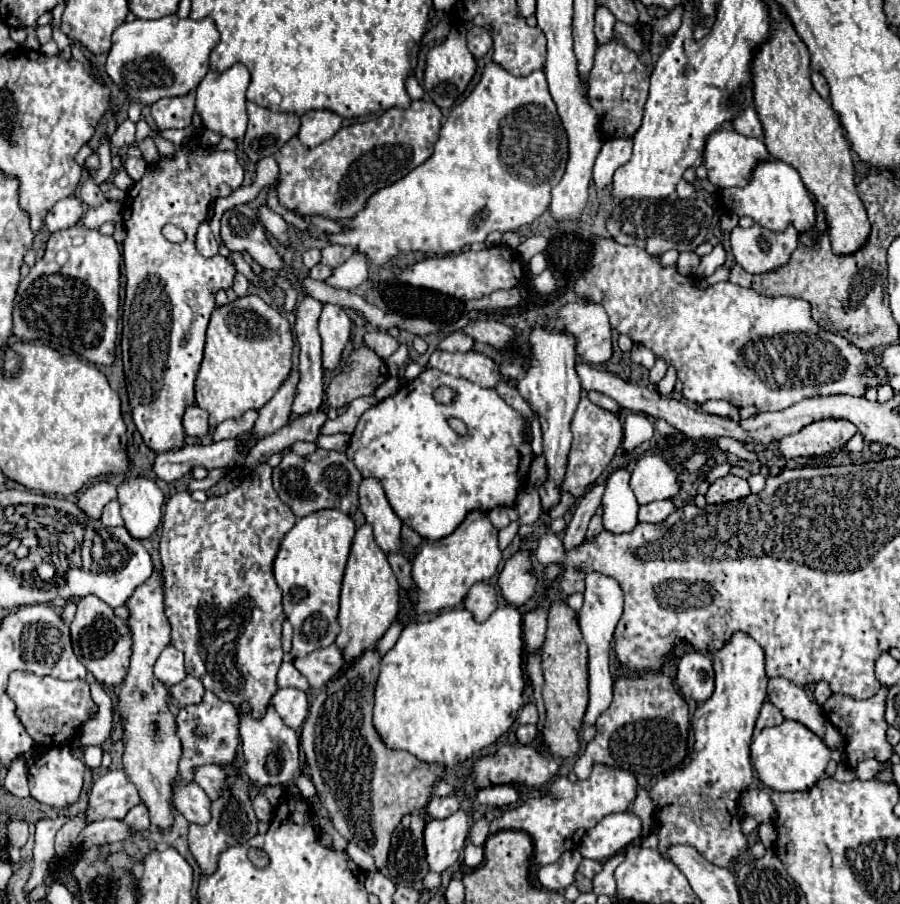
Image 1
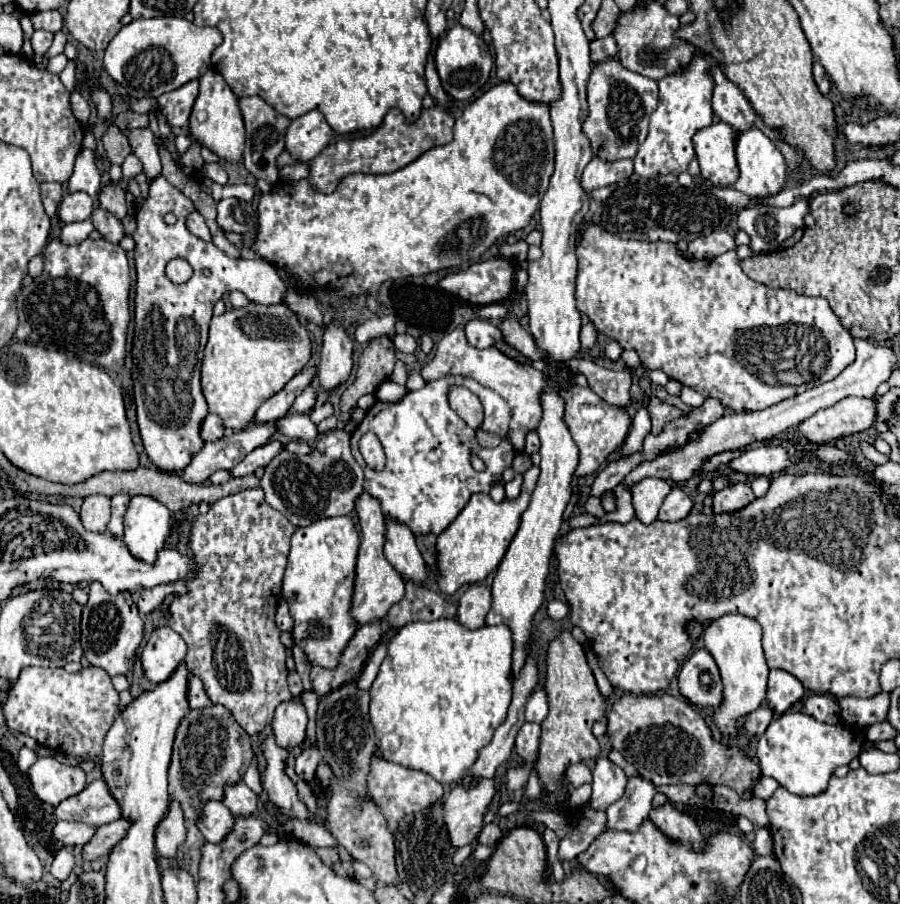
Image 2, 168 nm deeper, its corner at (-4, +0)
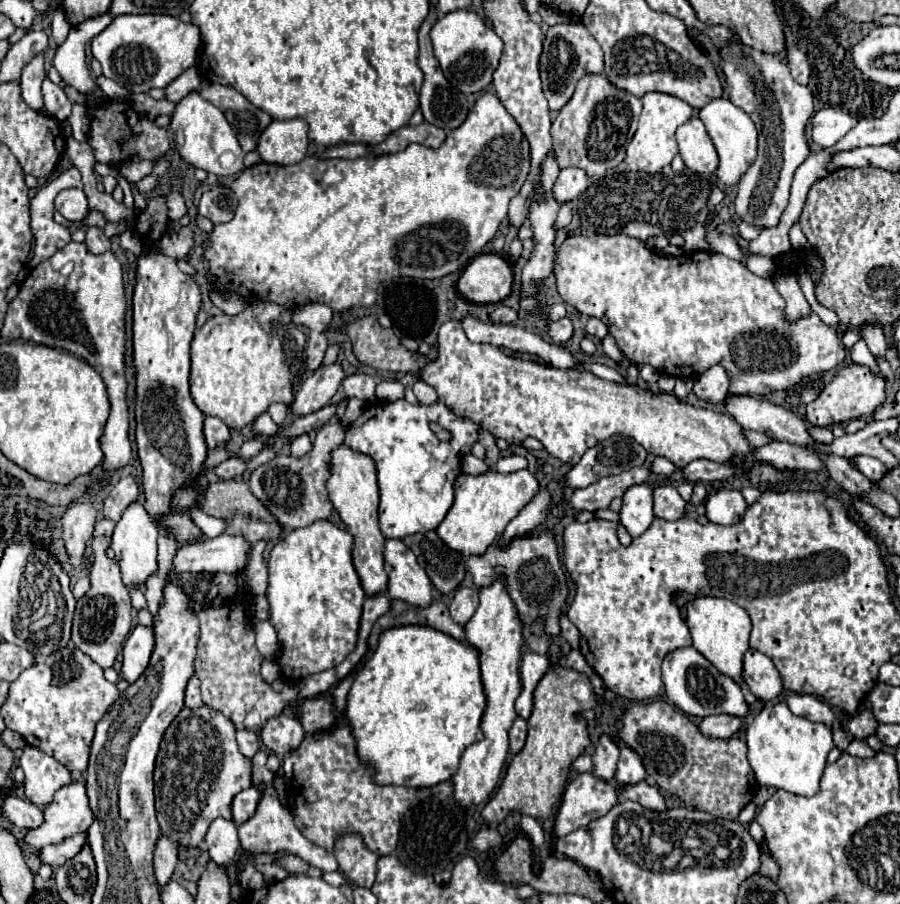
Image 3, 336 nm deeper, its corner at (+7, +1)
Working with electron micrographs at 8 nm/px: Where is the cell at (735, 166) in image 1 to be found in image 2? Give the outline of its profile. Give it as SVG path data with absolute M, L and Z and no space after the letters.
M712 123L700 129L694 137L694 151L700 163L700 173L716 187L732 187L740 171L736 169L736 131L724 123Z

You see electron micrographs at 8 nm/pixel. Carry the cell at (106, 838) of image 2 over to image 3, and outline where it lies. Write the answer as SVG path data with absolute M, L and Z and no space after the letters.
M79 832L77 836L69 836L61 844L49 844L41 850L41 860L49 866L61 866L65 860L71 860L77 852L81 852L81 844L87 844L87 834Z

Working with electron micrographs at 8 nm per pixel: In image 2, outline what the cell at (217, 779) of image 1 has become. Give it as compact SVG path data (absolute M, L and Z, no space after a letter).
M236 783L228 785L224 805L232 811L234 817L248 817L254 815L254 811L258 809L258 797L252 789L248 789L248 785Z

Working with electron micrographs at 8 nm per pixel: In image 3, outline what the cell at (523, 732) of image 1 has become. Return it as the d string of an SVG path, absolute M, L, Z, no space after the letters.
M515 718L513 726L509 728L509 750L511 754L517 754L525 746L527 738L527 722L523 718Z

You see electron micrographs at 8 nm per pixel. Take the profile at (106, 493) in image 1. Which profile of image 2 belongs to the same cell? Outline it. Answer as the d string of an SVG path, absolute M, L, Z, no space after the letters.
M90 495L80 509L82 525L92 533L106 533L110 521L110 499L104 495Z

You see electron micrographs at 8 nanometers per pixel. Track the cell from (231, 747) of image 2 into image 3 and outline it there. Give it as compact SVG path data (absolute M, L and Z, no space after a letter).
M199 706L197 710L183 708L179 716L167 728L161 750L155 762L155 808L161 832L167 834L173 842L183 846L199 846L203 836L215 818L231 820L231 800L237 792L251 786L251 762L241 756L235 740L235 726L223 714L209 706Z

